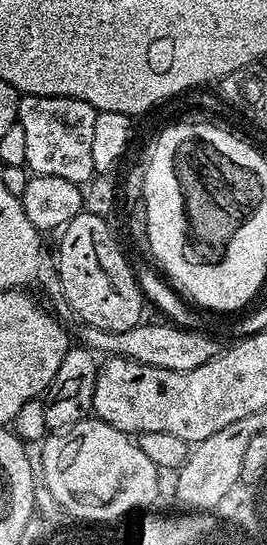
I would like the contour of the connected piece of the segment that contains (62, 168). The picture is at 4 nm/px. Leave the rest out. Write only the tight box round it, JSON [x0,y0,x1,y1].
[17,94,99,184]

